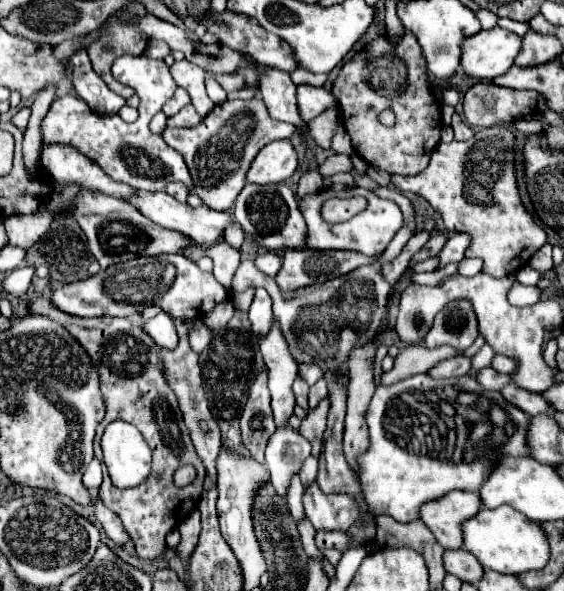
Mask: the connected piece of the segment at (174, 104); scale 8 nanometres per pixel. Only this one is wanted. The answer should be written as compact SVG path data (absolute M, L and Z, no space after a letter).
M176 88L174 96L164 104L162 112L164 112L166 116L174 116L174 114L176 114L182 106L186 106L186 104L190 104L190 96L188 96L188 92L182 90L182 88Z

